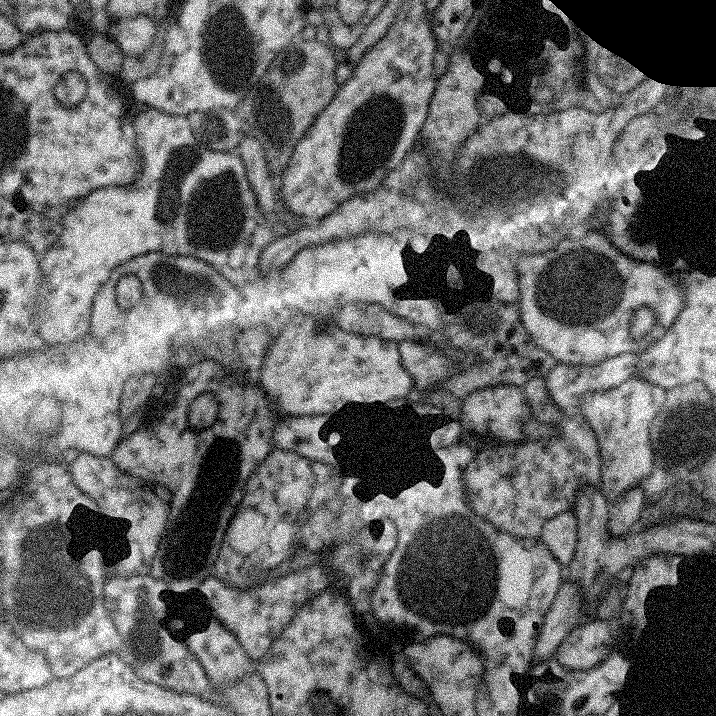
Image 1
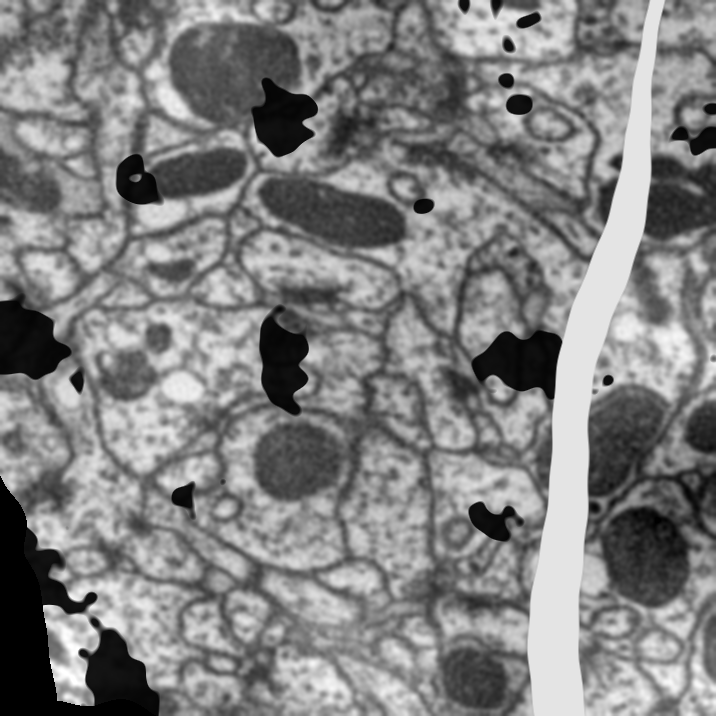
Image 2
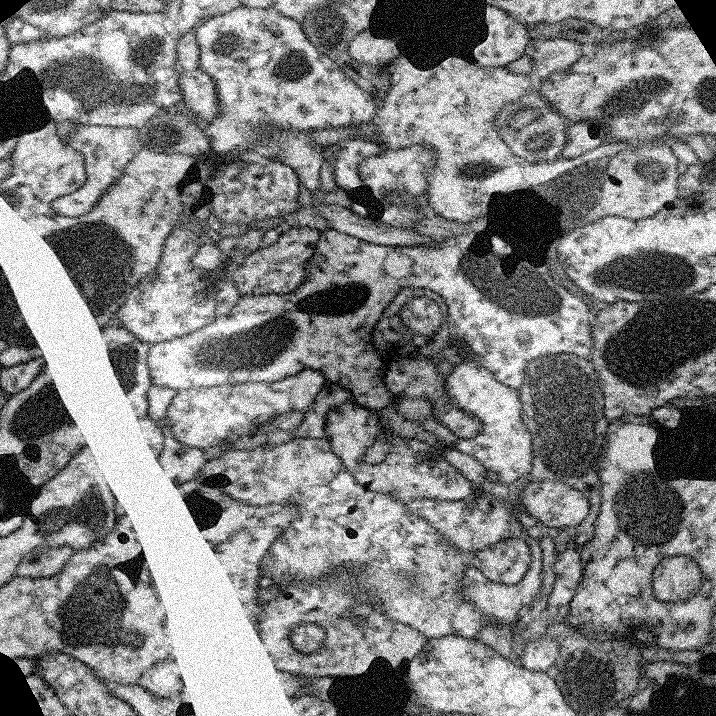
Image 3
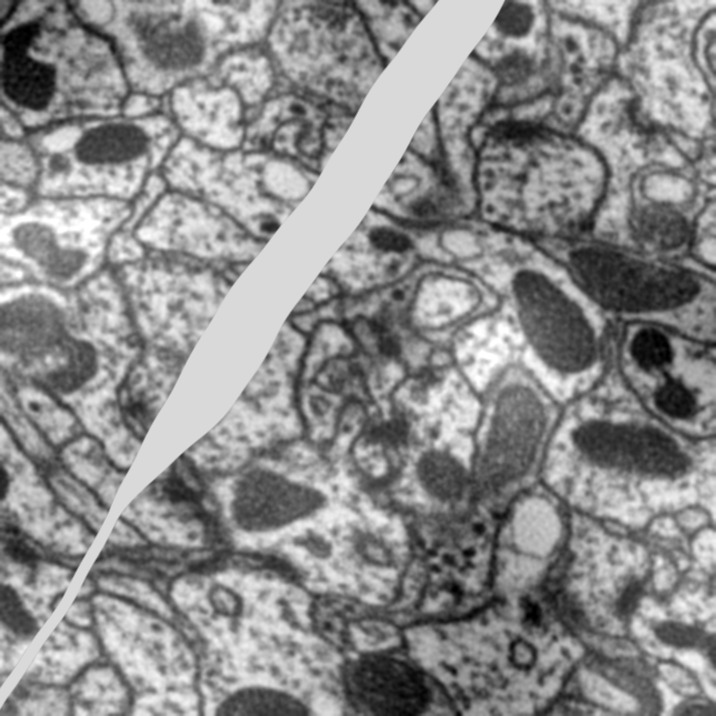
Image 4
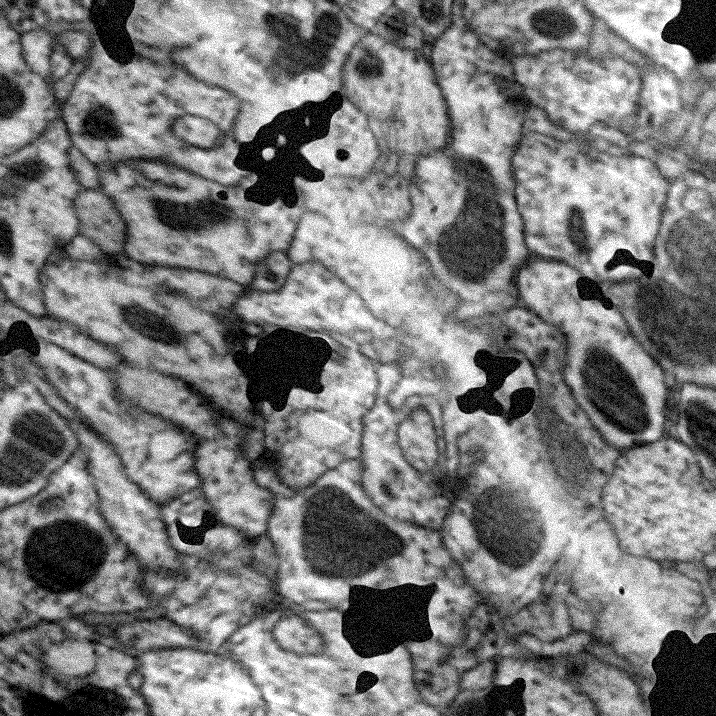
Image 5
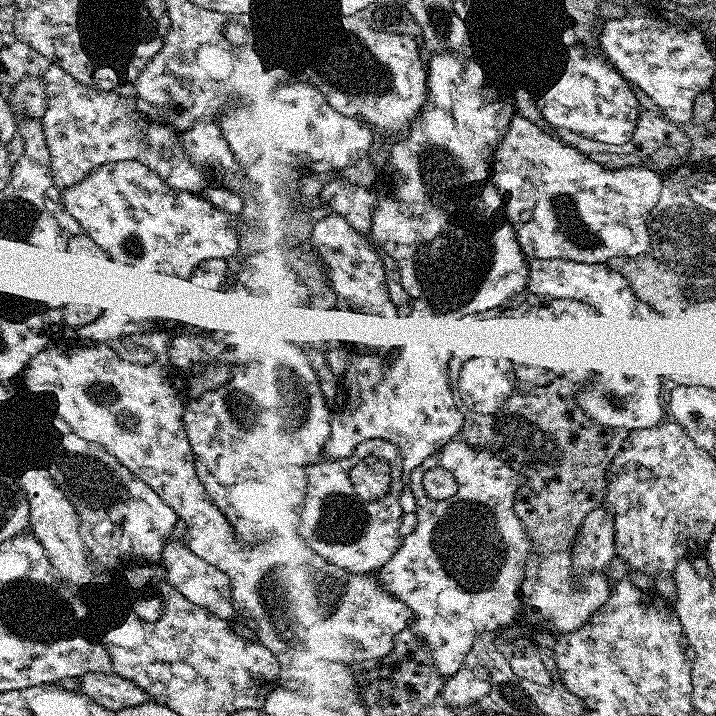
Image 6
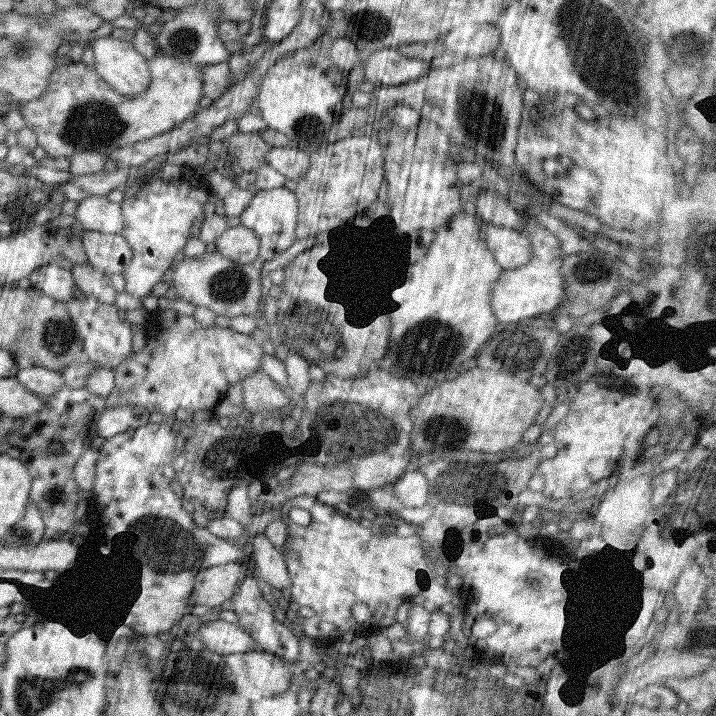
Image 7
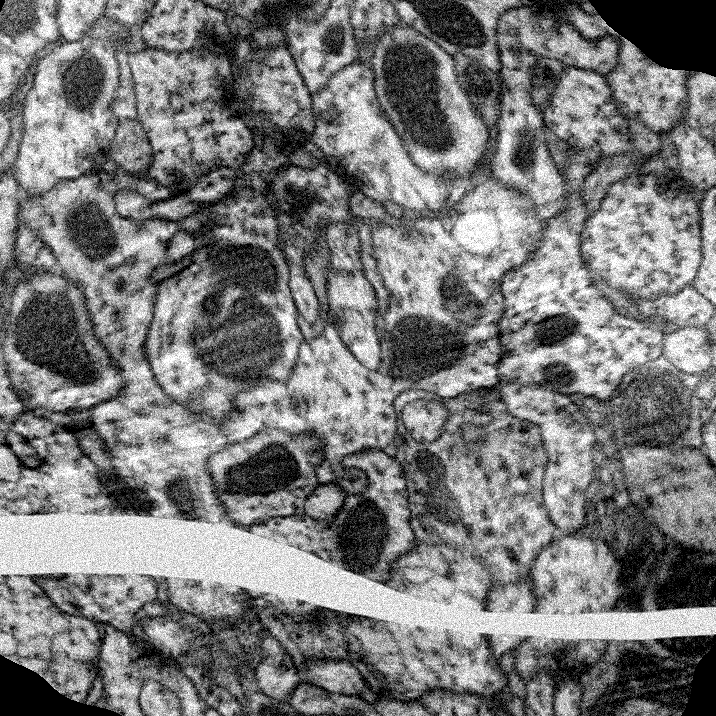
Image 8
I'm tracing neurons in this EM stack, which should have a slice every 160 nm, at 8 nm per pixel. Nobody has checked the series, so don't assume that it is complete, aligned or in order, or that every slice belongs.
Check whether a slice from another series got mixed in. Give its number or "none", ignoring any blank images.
7

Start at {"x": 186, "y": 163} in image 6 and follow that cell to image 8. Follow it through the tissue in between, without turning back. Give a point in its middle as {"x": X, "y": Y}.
{"x": 180, "y": 20}

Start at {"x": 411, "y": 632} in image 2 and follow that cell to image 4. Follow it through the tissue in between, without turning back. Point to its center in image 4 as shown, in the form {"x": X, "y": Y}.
{"x": 368, "y": 636}

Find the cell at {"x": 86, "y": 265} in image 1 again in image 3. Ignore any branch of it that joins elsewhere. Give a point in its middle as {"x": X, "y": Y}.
{"x": 438, "y": 100}

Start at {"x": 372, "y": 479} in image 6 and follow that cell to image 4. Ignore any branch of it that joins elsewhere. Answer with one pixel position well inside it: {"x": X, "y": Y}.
{"x": 298, "y": 506}

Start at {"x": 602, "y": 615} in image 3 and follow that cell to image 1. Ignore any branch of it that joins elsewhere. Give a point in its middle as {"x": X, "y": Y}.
{"x": 577, "y": 301}

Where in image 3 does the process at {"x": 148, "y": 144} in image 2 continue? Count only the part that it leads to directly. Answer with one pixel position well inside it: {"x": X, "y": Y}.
{"x": 12, "y": 380}

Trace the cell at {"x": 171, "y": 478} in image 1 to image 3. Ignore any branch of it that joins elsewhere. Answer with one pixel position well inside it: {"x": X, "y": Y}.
{"x": 507, "y": 306}

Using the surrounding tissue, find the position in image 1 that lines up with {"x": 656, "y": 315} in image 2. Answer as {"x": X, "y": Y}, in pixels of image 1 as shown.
{"x": 322, "y": 247}

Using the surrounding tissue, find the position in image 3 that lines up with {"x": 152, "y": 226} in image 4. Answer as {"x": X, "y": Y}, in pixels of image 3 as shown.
{"x": 186, "y": 429}

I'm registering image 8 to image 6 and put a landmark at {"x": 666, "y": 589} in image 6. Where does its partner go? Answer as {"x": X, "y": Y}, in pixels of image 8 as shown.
{"x": 520, "y": 712}

